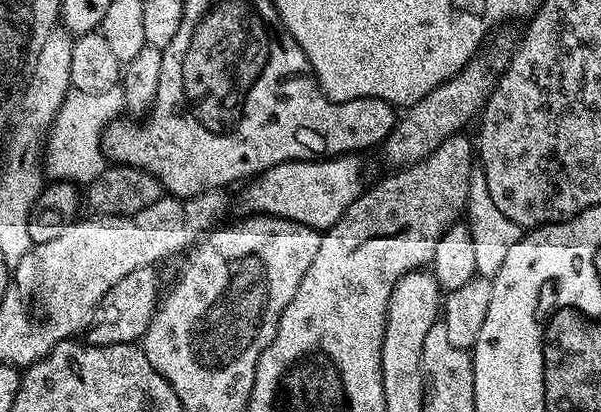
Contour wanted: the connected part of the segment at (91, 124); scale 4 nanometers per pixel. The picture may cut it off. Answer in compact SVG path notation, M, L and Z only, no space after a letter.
M119 86L99 94L76 90L66 93L43 145L44 175L54 181L67 180L78 186L87 186L93 179L99 178L107 166L105 153L100 151L99 137L110 122L122 115L124 107L123 90Z

